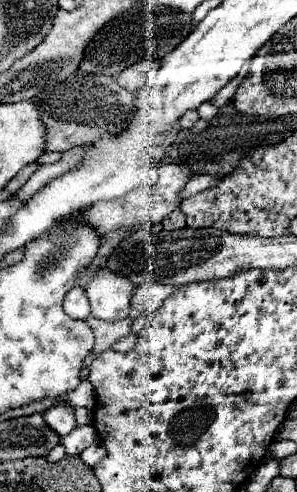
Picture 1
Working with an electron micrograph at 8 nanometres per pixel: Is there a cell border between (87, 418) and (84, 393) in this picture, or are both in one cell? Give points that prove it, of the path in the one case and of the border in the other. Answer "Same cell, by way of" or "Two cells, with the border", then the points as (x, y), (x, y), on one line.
Two cells, with the border (64, 402), (70, 403), (75, 407), (84, 407), (92, 410)

